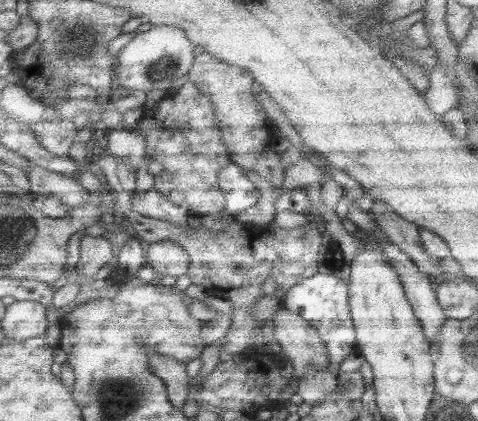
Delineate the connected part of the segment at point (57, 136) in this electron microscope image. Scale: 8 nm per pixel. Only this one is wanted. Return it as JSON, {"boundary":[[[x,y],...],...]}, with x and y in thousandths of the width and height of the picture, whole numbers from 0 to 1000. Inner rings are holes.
{"boundary":[[[115,285],[115,290],[82,290],[65,295],[65,309],[73,309],[82,337],[115,371],[144,371],[144,352],[153,337],[161,337],[161,304],[144,285]]]}

